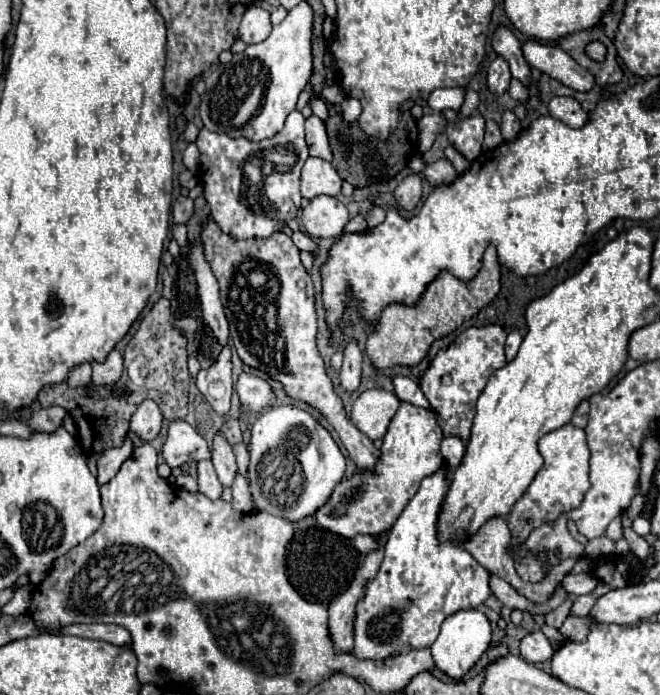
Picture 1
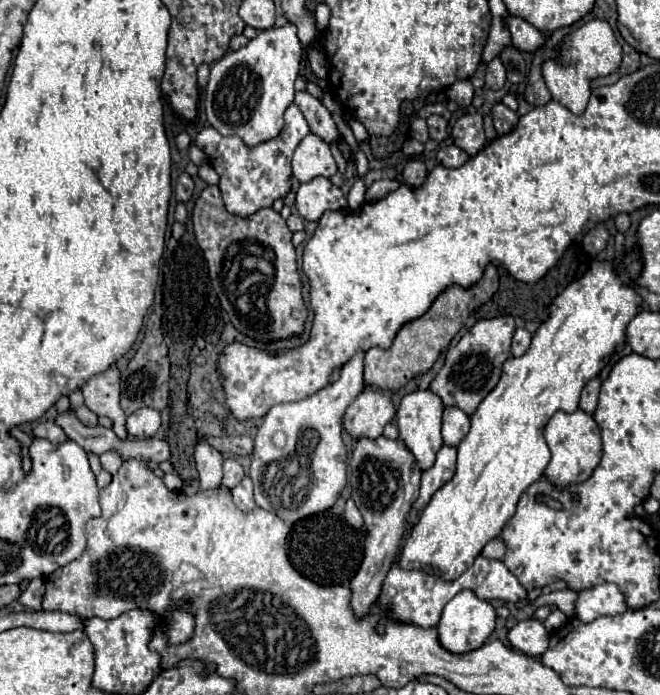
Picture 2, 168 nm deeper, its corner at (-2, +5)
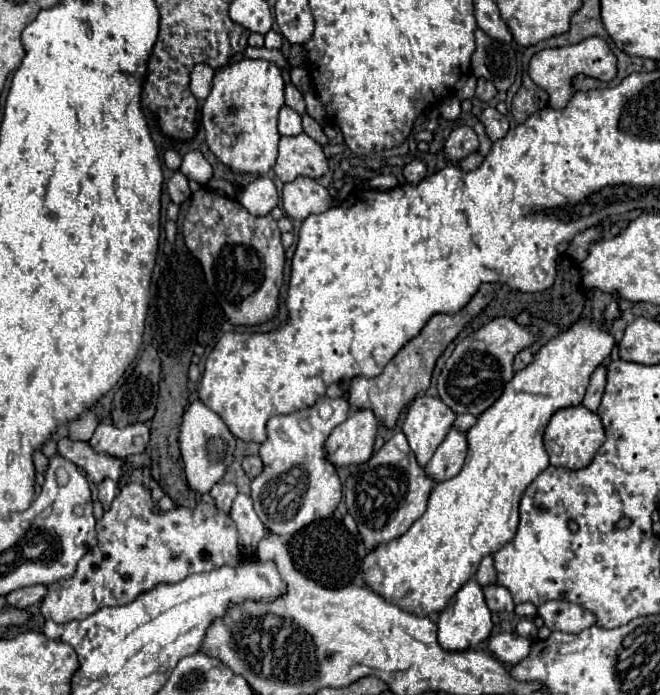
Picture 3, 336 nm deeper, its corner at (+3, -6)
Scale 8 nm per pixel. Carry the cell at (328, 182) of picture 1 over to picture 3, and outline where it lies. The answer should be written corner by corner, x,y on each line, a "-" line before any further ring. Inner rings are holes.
303,132
293,138
281,138
279,156
273,170
281,182
287,184
301,176
317,180
329,170
329,166
323,148

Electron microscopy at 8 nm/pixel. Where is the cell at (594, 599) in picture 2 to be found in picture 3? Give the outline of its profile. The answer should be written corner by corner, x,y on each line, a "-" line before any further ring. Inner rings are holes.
553,600
547,602
543,606
539,606
537,612
545,626
551,630
559,630
559,632
583,632
585,628
595,624
595,614
585,610
579,604
573,602
565,602
565,600

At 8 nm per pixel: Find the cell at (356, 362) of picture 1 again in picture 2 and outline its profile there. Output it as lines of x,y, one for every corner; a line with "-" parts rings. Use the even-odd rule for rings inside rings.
356,353
340,373
340,379
336,383
326,385
324,389
316,391
314,395
294,401
294,403
280,403
274,405
266,417
262,419
258,433
256,433
256,445
254,445
254,455
252,455
252,465
250,465
250,479
254,483
254,497
256,505
276,513
284,521
298,521
314,513
322,513
330,509
340,491
346,487
346,447
342,443
342,417
346,407
360,395
364,389
364,353

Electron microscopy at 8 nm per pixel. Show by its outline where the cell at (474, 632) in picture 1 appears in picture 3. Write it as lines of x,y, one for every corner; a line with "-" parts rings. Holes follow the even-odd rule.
473,578
449,600
445,610
437,618
439,644
445,650
451,650
451,652
463,652
463,650
477,648
481,642
485,642
491,636
491,628
493,628
491,612
489,612
487,604
485,604
481,586

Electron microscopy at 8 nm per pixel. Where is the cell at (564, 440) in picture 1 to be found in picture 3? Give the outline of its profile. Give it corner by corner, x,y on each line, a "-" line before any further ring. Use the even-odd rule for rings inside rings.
583,406
557,410
545,430
545,448
551,458
551,466
555,466
555,468
567,468
567,470
587,468
593,462
593,456
601,448
603,440
605,440
605,430
603,430
599,416
593,412
587,412
587,408
583,408
-
551,442
561,446
561,454
555,454
551,450

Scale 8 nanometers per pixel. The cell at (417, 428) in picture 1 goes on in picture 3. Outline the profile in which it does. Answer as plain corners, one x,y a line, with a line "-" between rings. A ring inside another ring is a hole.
417,396
411,402
401,430
407,436
419,466
425,466
431,460
437,446
451,430
453,420
455,414
439,398

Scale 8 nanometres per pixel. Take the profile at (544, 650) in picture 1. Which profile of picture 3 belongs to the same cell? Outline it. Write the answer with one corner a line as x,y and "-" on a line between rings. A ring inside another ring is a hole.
497,634
489,640
489,650
499,658
503,664
519,664
531,652
531,642
521,638
519,634

